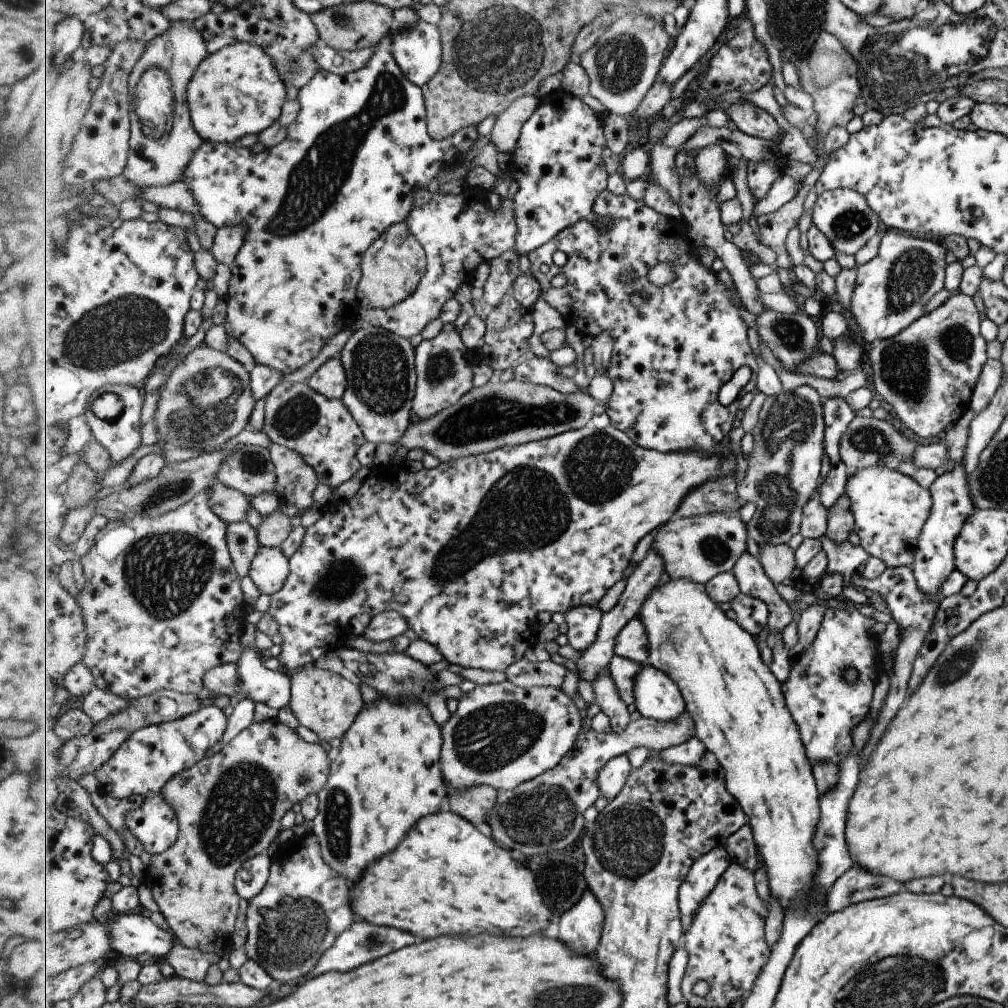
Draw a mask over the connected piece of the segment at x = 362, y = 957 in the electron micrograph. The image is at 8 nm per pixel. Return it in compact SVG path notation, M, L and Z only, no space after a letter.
M366 920L354 922L354 926L351 926L349 930L345 930L342 936L335 941L335 944L321 956L321 960L317 962L317 966L313 968L313 972L307 978L314 978L319 976L319 974L325 974L327 970L349 972L349 970L355 970L355 968L359 968L359 966L363 966L367 962L373 962L373 960L377 960L381 956L387 956L393 950L411 946L415 942L417 942L417 938L413 934L397 930L397 928L385 928L385 926L379 926Z

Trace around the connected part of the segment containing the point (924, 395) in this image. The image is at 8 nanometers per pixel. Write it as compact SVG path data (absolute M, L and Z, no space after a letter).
M957 290L899 334L871 342L864 364L871 370L873 392L915 436L923 440L941 436L968 410L969 397L987 360L979 322L971 297Z

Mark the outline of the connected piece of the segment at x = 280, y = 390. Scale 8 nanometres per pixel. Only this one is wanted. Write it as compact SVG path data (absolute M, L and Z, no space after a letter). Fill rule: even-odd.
M281 379L266 399L264 416L263 430L272 443L302 454L307 464L315 469L320 483L331 489L339 488L359 472L362 464L357 452L367 440L343 400L331 400L308 383Z

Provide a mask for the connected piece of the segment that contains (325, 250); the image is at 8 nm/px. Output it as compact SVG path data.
M393 34L385 37L377 45L377 50L367 66L358 71L341 76L325 69L319 70L315 74L315 78L311 80L311 84L298 92L300 112L297 115L297 120L288 126L289 136L283 144L279 144L275 148L265 148L261 153L254 154L249 147L239 148L233 144L213 144L213 142L205 141L203 148L191 160L191 166L187 166L187 176L183 178L183 181L189 184L189 188L193 190L195 198L197 198L199 212L201 212L200 217L211 222L217 229L234 225L247 226L245 244L235 258L235 263L231 266L232 277L225 297L227 308L224 325L229 338L235 338L243 346L246 346L255 356L257 364L267 364L267 366L281 371L284 376L293 374L299 368L307 366L311 360L315 360L319 356L319 352L323 350L323 346L327 342L331 341L331 338L352 326L356 319L355 312L357 310L355 308L357 306L351 306L351 304L357 304L360 300L358 286L362 281L362 260L366 256L367 250L390 226L405 223L407 218L411 216L411 212L415 208L417 187L427 188L441 170L449 168L452 162L466 154L465 152L479 137L476 126L461 128L449 139L444 138L440 141L430 135L427 124L426 95L422 87L411 82L407 75L403 74L402 67L399 66L393 54L393 38Z

